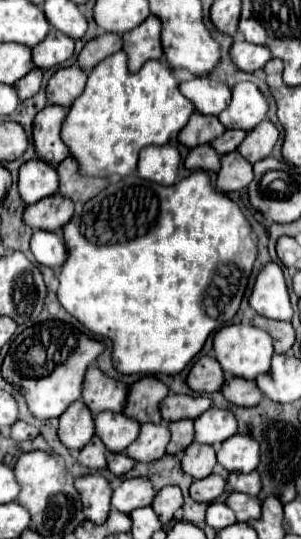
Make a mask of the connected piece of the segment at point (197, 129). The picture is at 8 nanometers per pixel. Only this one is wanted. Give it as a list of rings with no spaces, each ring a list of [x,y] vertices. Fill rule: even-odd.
[[[193,113],[189,123],[181,129],[179,133],[179,141],[193,149],[197,145],[205,145],[211,143],[213,139],[217,139],[219,135],[225,133],[225,127],[221,125],[221,121],[217,117],[211,115],[201,115],[201,113]]]

